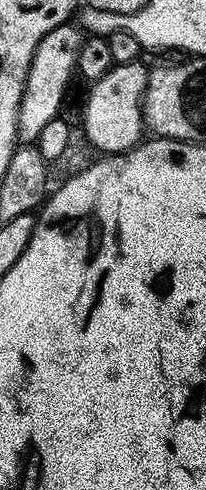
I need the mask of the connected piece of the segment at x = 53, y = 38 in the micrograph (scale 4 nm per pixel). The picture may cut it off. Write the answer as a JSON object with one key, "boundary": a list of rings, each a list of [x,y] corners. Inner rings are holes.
{"boundary":[[[73,22],[61,23],[52,33],[48,33],[40,41],[36,53],[32,57],[30,72],[26,78],[26,88],[18,110],[18,138],[22,141],[37,140],[44,125],[59,118],[62,98],[66,95],[66,86],[70,78],[75,78],[78,66],[78,54],[84,42],[82,28]]]}

